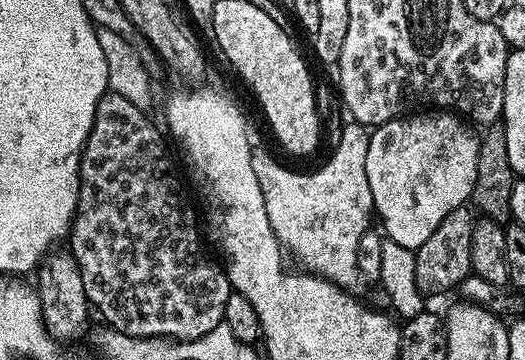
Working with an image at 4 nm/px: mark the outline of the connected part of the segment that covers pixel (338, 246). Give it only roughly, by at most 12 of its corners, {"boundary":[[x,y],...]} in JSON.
{"boundary":[[347,122],[316,172],[251,154],[280,244],[352,297],[375,203],[369,132]]}

